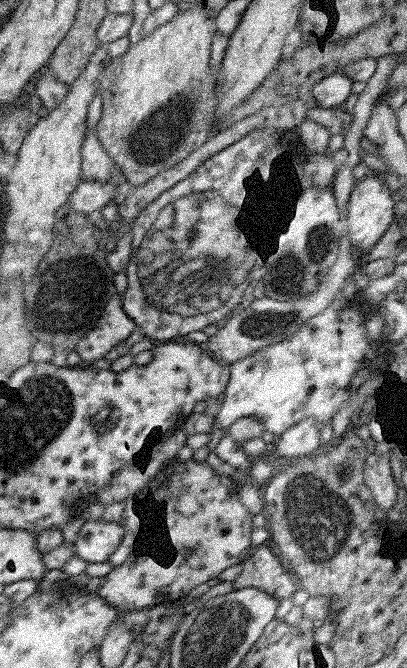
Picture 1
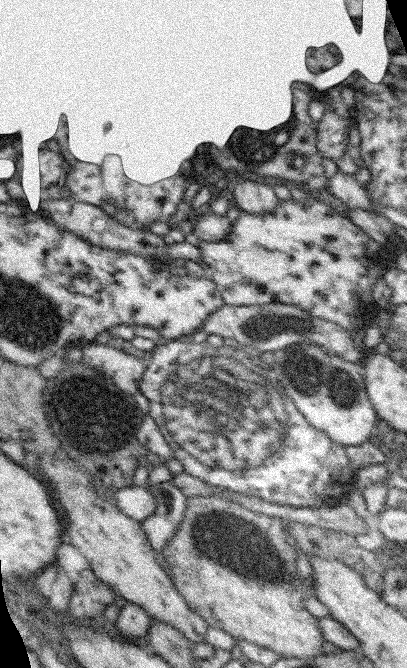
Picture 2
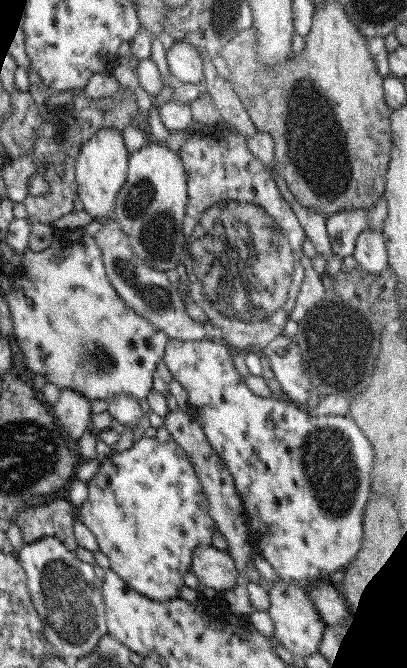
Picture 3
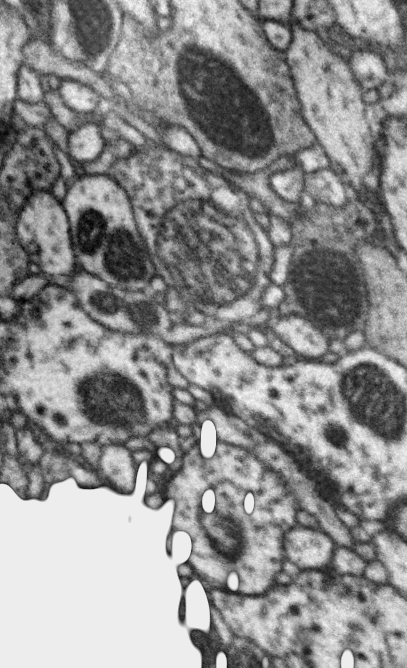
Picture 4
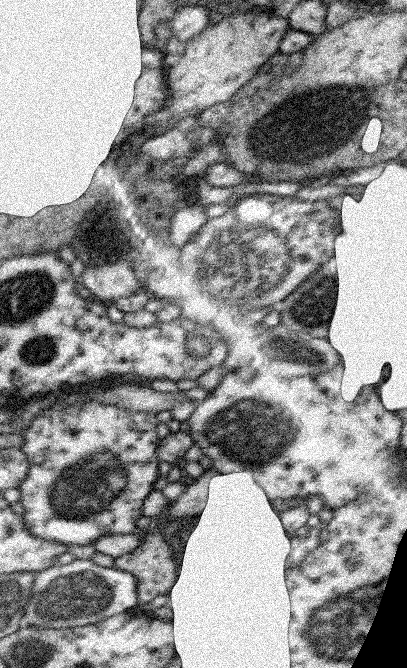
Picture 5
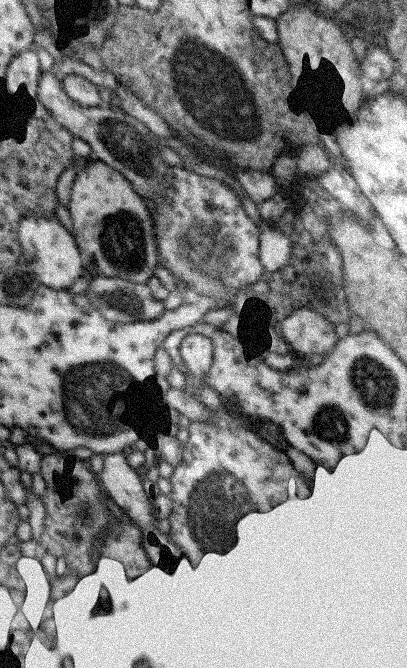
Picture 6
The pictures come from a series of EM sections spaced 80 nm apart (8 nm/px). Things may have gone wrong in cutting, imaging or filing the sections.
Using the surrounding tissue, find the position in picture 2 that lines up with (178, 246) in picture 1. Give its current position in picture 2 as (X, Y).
(207, 425)

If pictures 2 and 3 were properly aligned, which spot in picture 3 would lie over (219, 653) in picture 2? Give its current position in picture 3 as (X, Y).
(404, 86)

